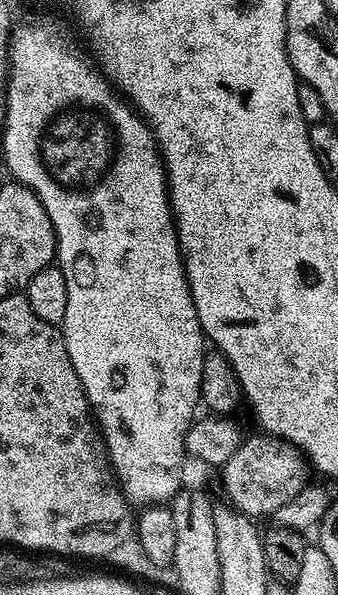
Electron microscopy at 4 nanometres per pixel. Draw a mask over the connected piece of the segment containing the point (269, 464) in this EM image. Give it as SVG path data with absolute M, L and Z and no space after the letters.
M266 433L258 434L244 438L235 454L221 467L223 489L232 508L253 519L259 515L273 515L297 496L309 479L306 458L298 447Z

